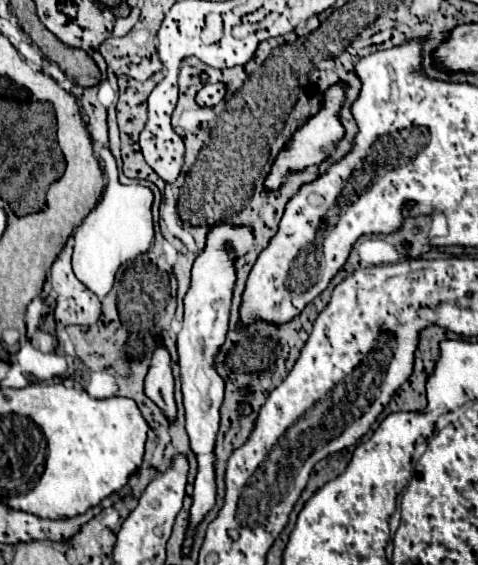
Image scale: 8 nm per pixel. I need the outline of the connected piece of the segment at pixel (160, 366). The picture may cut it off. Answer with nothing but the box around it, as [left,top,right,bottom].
[144,348,176,420]

